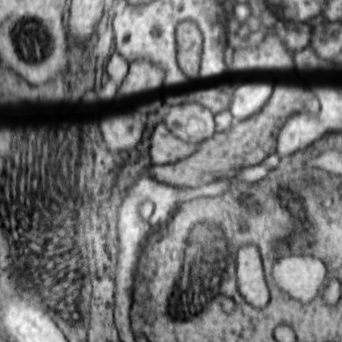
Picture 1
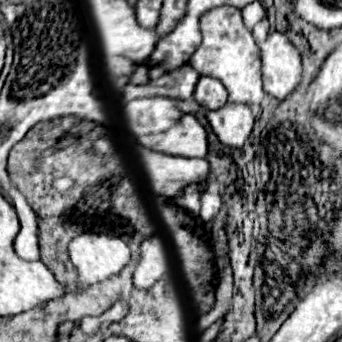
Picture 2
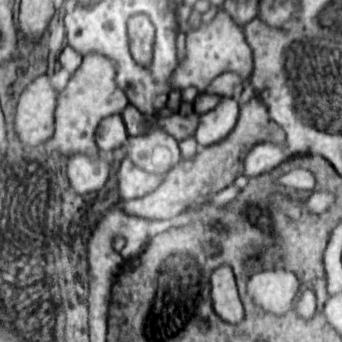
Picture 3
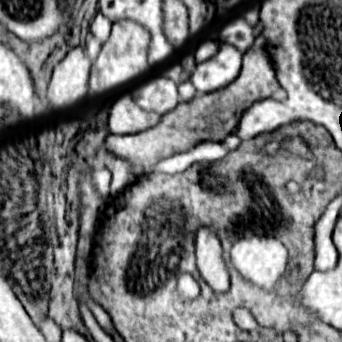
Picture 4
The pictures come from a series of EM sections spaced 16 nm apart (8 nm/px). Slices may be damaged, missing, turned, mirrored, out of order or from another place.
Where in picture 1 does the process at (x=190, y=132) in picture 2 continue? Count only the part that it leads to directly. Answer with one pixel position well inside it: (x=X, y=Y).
(x=166, y=148)

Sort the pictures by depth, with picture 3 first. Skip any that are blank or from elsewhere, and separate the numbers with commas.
3, 1, 4, 2

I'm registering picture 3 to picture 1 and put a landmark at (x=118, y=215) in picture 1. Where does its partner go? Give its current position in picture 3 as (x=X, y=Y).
(x=89, y=247)

